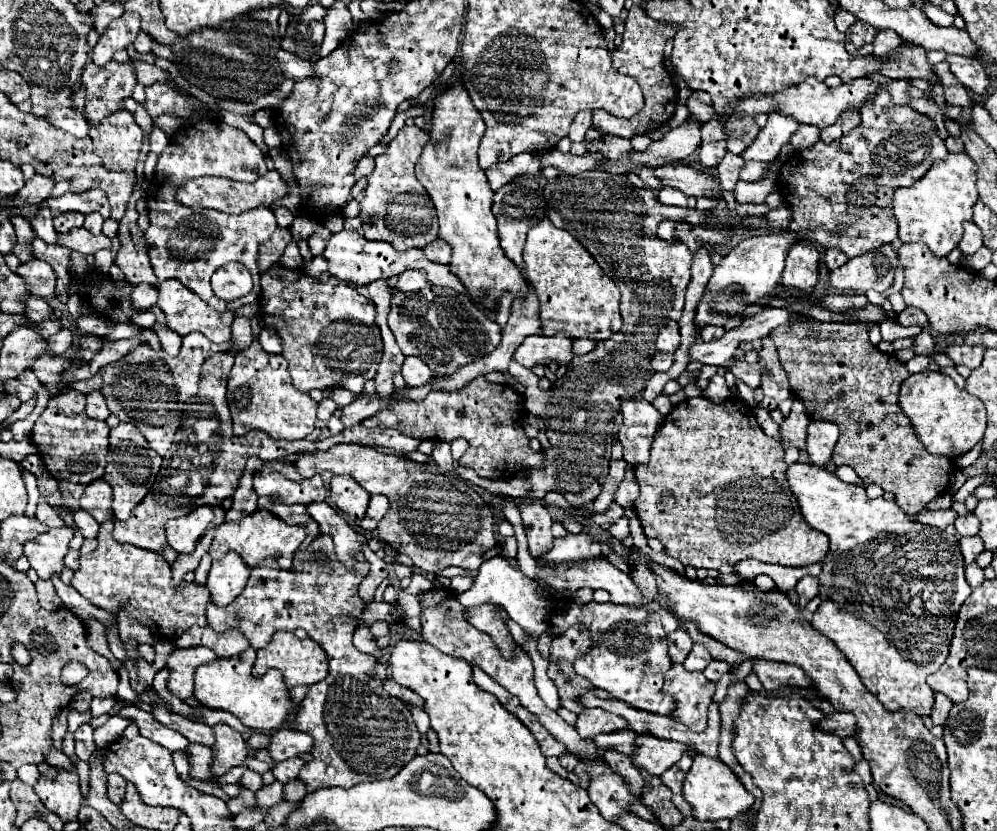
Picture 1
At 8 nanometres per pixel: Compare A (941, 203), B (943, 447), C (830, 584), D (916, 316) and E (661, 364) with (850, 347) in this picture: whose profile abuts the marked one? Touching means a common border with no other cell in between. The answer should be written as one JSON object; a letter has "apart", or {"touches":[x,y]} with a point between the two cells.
{"A":"apart","B":{"touches":[912,426]},"C":{"touches":[902,509]},"D":"apart","E":"apart"}

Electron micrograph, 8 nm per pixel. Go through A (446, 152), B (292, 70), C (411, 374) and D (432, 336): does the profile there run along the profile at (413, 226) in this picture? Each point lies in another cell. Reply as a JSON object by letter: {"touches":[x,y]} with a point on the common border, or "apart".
{"A":{"touches":[424,187]},"B":"apart","C":"apart","D":"apart"}

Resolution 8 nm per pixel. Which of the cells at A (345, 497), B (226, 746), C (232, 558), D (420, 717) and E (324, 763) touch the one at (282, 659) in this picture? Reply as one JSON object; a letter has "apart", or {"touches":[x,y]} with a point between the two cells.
{"A":"apart","B":"apart","C":"apart","D":"apart","E":{"touches":[326,658]}}

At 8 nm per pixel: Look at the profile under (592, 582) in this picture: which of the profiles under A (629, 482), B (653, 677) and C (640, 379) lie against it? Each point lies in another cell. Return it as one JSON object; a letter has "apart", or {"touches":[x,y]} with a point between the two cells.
{"A":"apart","B":{"touches":[625,603]},"C":{"touches":[525,534]}}

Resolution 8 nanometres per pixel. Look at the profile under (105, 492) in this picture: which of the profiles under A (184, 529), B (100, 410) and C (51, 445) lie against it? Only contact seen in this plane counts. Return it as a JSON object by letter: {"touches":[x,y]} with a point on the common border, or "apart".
{"A":"apart","B":"apart","C":{"touches":[84,489]}}

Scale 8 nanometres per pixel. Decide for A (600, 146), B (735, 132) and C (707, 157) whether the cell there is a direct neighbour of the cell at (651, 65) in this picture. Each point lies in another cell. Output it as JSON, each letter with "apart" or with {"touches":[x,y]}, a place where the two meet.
{"A":{"touches":[617,136]},"B":"apart","C":"apart"}

